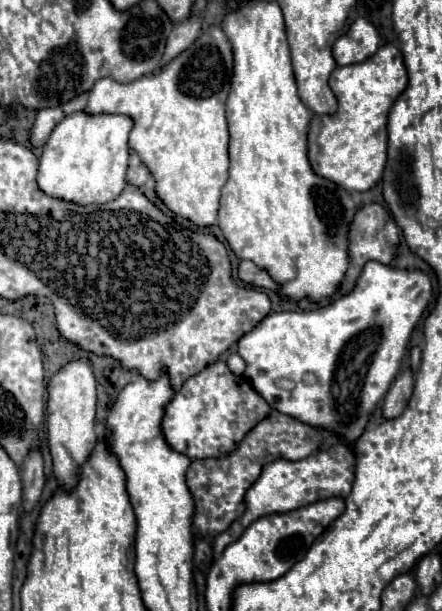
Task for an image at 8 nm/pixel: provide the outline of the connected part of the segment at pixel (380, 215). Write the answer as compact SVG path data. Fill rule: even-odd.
M376 202L360 206L354 214L354 220L350 222L350 228L348 228L350 266L348 266L344 282L340 284L336 296L344 296L354 288L354 284L356 284L356 280L358 280L358 276L360 276L360 272L362 272L362 268L368 260L376 260L376 262L382 262L382 264L392 264L392 260L396 256L396 250L398 250L398 244L400 244L400 228L396 226L394 218L386 212L386 208L376 204Z

